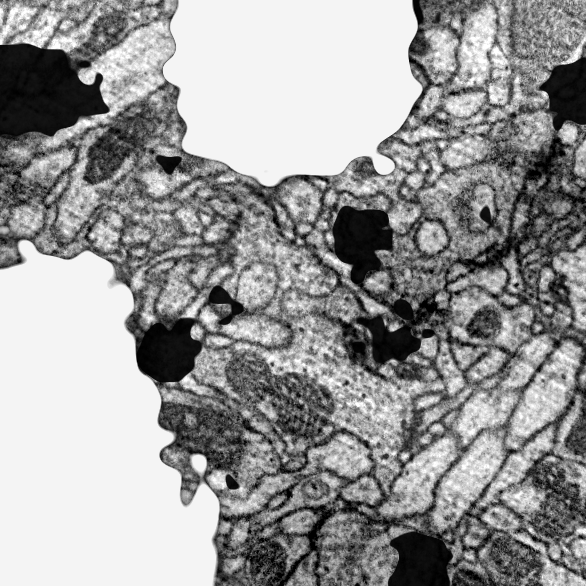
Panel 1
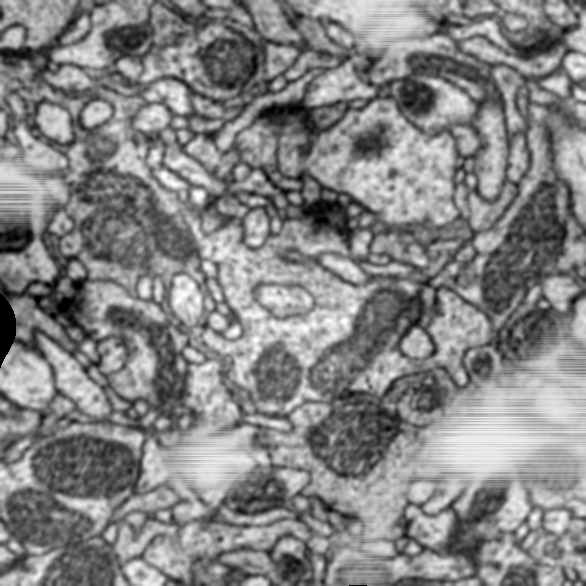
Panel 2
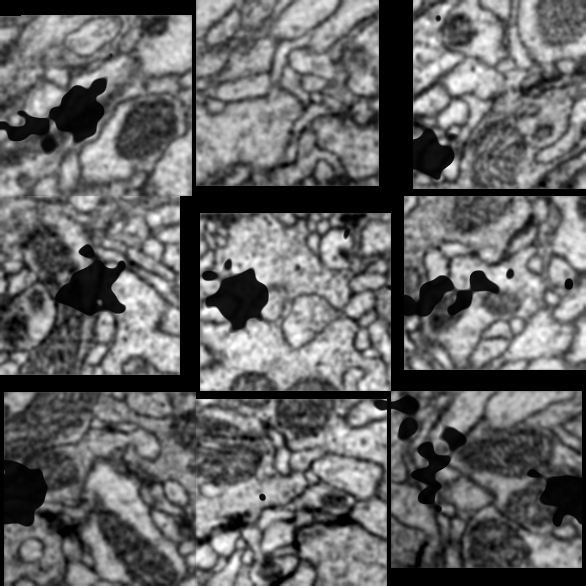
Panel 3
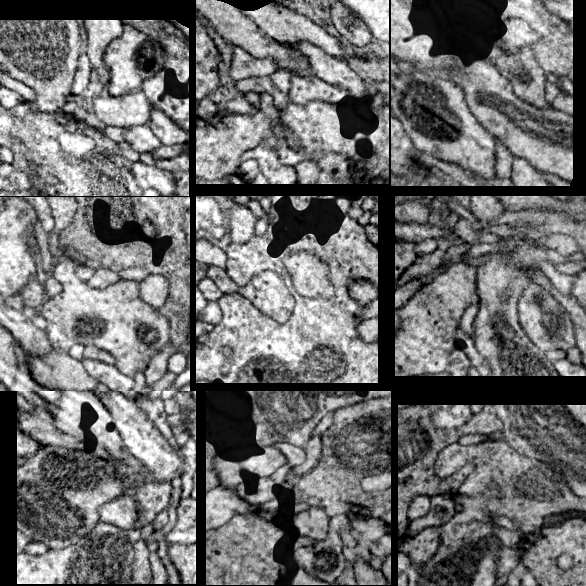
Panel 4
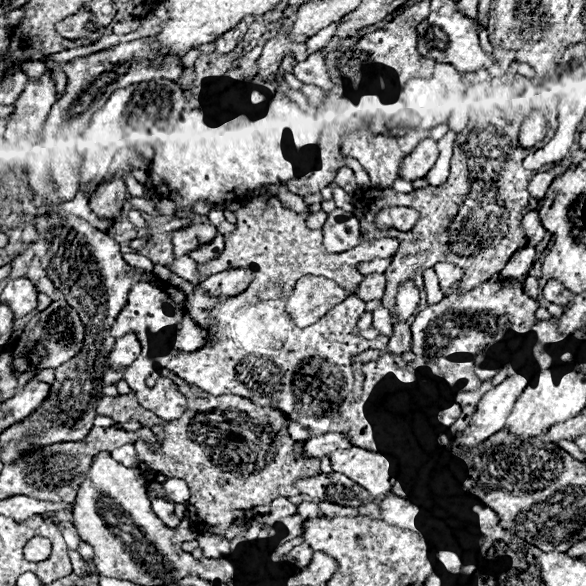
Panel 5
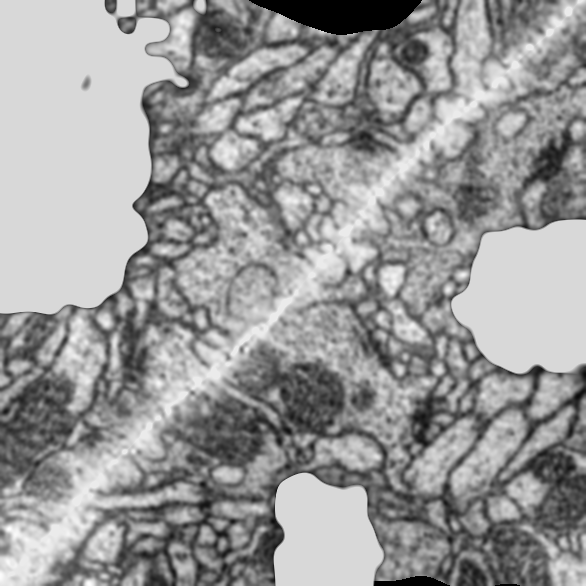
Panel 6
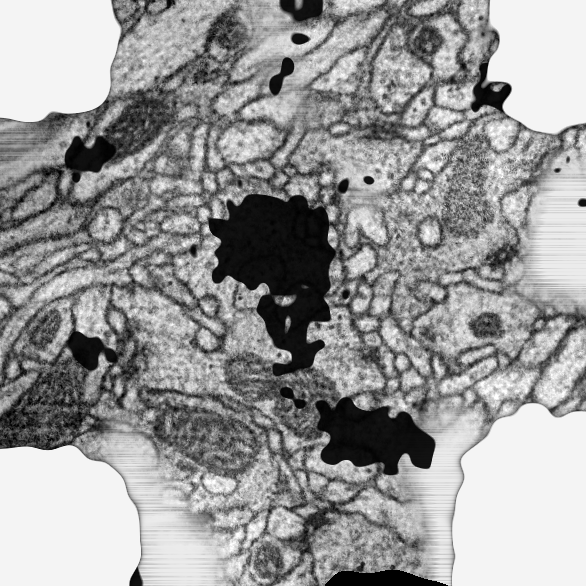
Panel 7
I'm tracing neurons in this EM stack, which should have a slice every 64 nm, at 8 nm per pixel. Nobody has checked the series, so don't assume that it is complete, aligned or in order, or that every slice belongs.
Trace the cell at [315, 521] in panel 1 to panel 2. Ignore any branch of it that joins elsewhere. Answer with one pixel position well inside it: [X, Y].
[316, 545]

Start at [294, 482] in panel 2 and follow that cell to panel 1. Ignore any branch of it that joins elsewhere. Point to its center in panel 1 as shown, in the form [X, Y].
[365, 490]

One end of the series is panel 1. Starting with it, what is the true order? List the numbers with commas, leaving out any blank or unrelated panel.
1, 6, 7, 4, 3, 5, 2

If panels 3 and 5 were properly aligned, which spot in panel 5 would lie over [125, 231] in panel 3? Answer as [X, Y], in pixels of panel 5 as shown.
[150, 247]

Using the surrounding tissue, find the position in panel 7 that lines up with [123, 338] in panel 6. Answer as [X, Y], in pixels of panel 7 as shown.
[131, 330]

